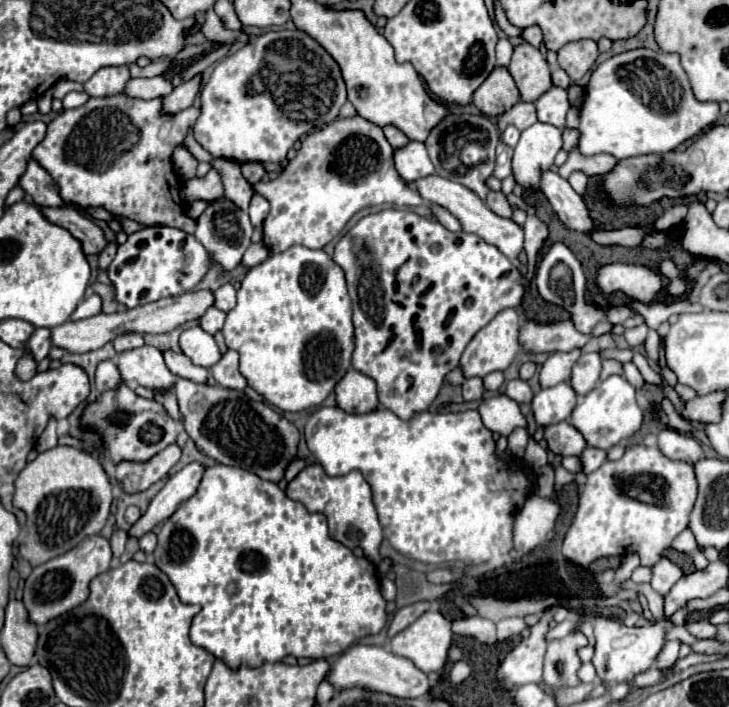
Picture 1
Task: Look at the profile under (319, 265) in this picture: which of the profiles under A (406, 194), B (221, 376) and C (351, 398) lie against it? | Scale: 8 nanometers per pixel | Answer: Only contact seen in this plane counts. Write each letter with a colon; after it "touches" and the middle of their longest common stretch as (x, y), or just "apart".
A: touches (297, 244)
B: touches (238, 365)
C: touches (340, 379)

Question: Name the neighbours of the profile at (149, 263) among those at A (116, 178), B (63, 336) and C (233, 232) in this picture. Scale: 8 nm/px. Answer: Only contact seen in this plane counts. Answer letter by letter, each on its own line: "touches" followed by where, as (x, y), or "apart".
A: touches (171, 226)
B: touches (158, 299)
C: touches (204, 248)

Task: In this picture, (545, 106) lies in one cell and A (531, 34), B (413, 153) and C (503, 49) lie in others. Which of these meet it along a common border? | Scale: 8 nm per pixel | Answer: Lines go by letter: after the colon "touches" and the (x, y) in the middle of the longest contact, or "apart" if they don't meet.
A: apart
B: apart
C: apart

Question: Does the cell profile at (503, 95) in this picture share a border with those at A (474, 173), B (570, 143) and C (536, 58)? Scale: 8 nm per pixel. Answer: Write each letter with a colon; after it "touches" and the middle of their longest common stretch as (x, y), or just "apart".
A: touches (486, 115)
B: apart
C: touches (514, 82)

